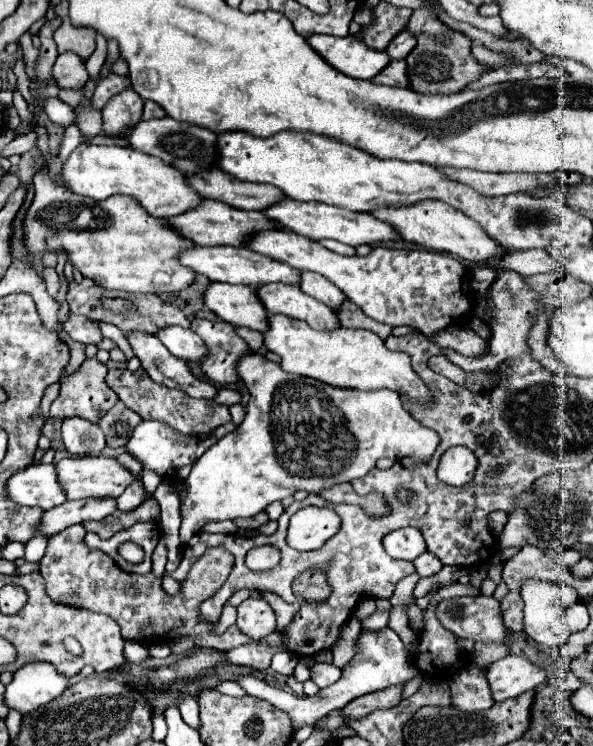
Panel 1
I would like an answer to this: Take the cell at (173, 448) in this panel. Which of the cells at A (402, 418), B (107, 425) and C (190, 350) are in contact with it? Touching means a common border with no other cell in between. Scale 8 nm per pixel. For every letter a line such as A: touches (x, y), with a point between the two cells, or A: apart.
A: touches (199, 457)
B: touches (133, 432)
C: apart

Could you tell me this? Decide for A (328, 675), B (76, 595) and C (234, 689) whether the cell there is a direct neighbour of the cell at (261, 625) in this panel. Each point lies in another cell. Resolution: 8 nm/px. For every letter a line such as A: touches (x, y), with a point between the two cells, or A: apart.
A: apart
B: touches (243, 632)
C: apart

